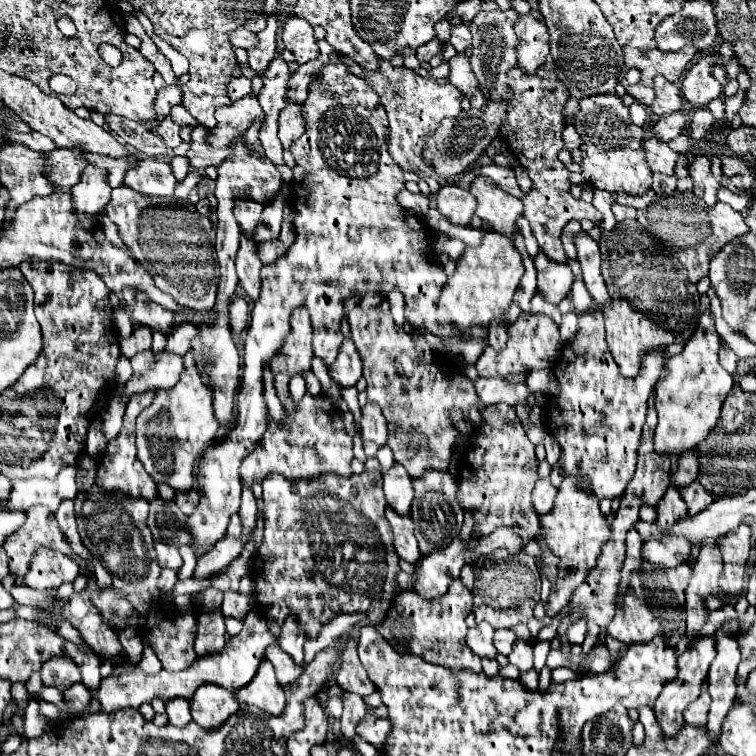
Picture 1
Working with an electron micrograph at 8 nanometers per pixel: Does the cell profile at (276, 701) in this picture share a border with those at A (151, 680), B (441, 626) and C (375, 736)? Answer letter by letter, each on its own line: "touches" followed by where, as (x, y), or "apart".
A: touches (252, 677)
B: apart
C: apart

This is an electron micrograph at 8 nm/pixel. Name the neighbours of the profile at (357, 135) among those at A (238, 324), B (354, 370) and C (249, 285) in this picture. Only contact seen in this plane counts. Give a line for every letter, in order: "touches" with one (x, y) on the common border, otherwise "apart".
A: touches (250, 317)
B: touches (337, 353)
C: touches (261, 284)

